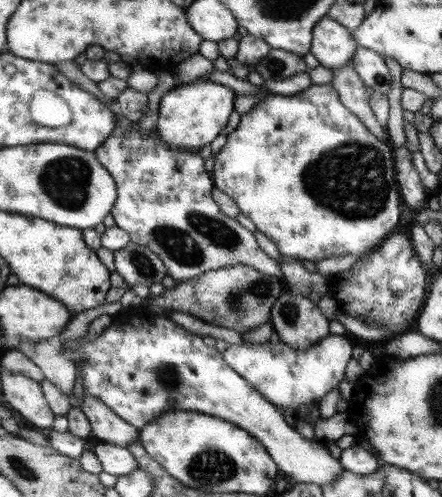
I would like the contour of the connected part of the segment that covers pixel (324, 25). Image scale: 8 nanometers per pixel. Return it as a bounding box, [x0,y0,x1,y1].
[310,17,355,70]

